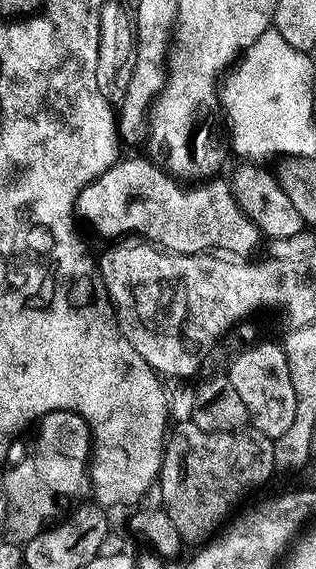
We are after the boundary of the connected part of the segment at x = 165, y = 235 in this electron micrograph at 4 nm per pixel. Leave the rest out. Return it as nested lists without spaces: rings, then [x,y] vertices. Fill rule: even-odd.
[[[133,158],[130,162],[119,160],[110,170],[103,172],[103,176],[87,184],[87,188],[79,192],[75,214],[95,233],[113,238],[109,240],[117,240],[122,236],[140,236],[171,254],[203,254],[216,251],[218,246],[221,249],[218,251],[233,256],[249,256],[256,248],[257,241],[263,238],[257,225],[239,208],[232,185],[226,179],[224,182],[221,176],[214,176],[200,184],[182,184],[160,165],[144,162],[141,158]]]

